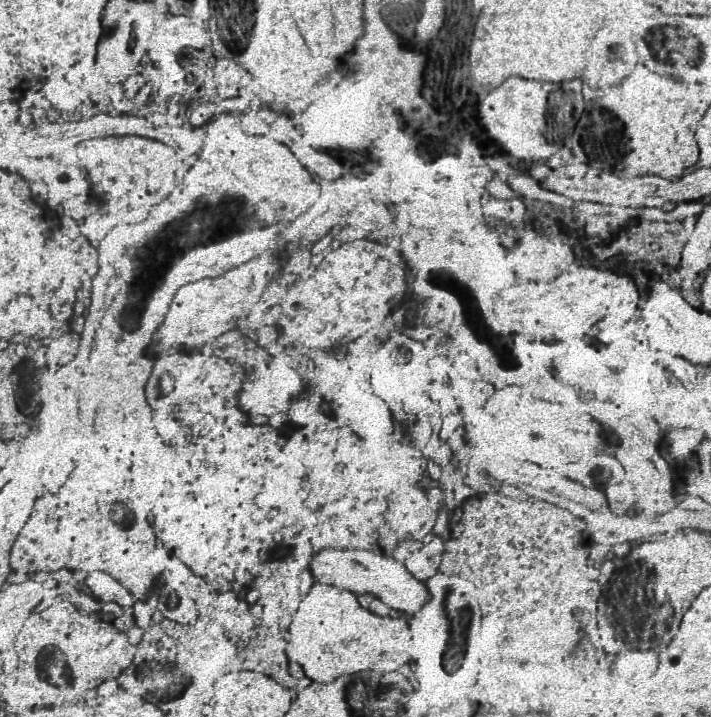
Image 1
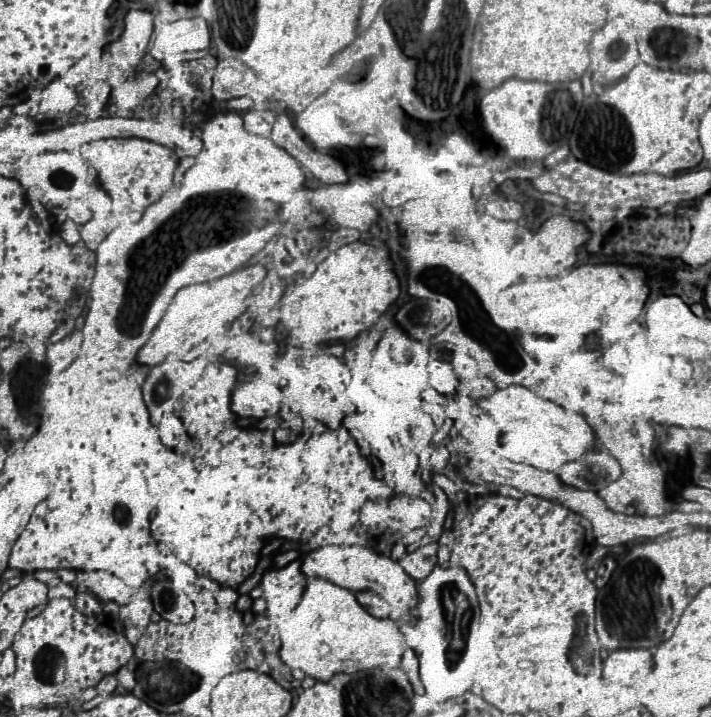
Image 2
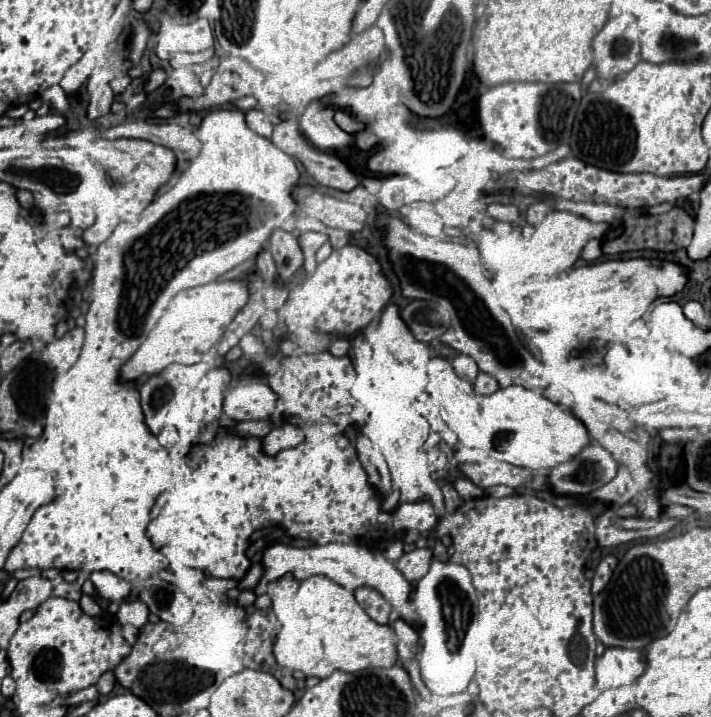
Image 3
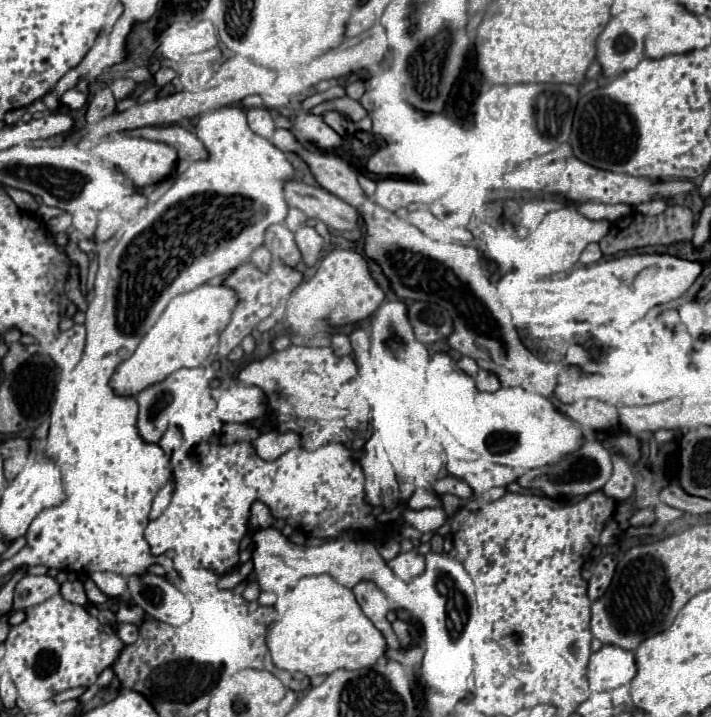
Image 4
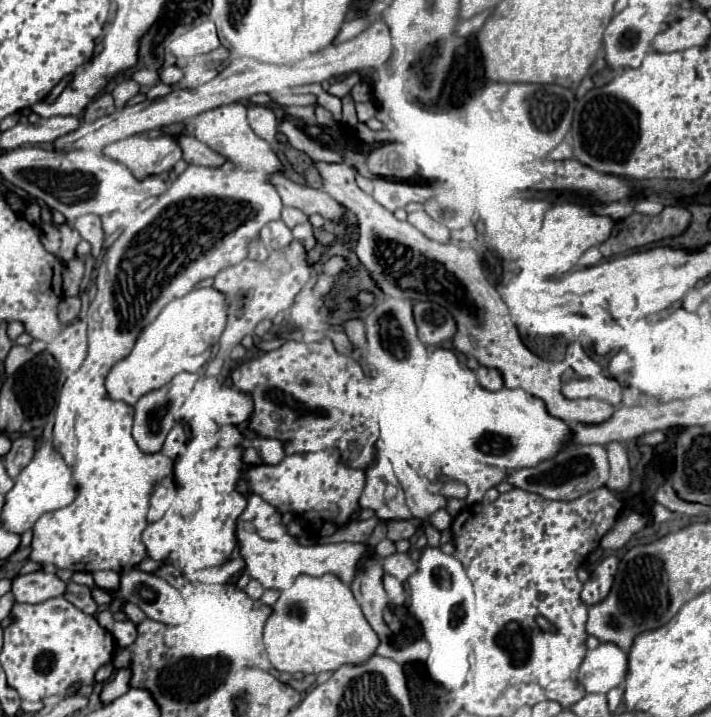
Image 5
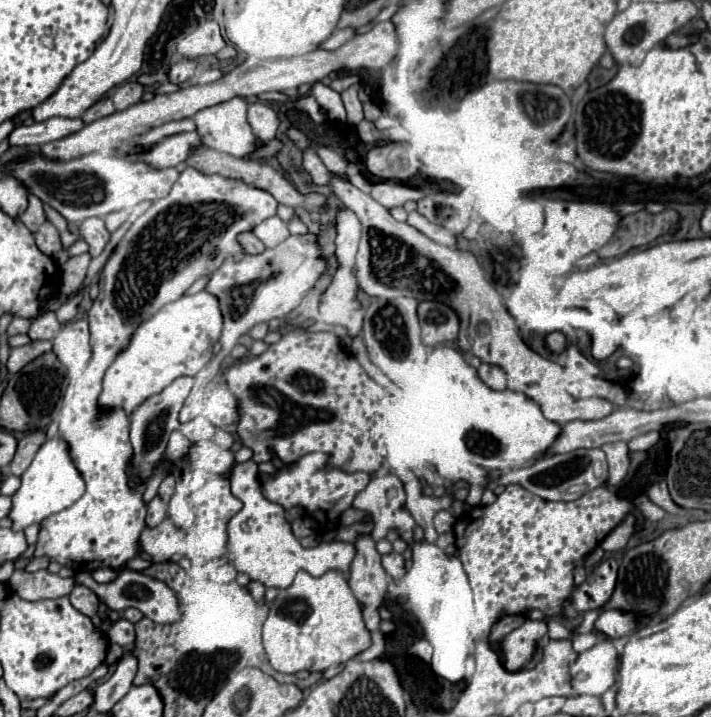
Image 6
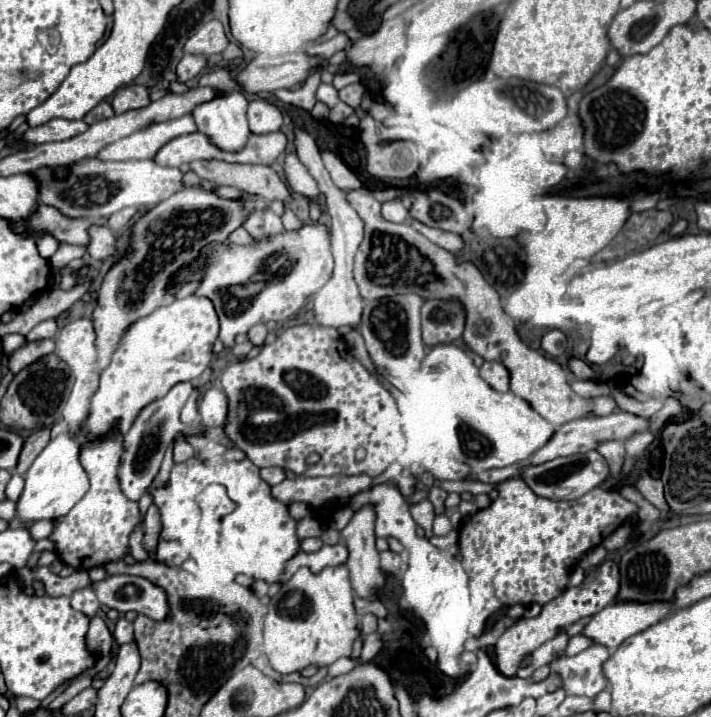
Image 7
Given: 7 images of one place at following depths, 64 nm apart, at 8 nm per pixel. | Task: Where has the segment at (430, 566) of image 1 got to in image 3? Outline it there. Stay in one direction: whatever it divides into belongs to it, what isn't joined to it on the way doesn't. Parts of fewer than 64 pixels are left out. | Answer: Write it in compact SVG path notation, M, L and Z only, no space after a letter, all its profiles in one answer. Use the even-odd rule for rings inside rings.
M416 548L416 550L408 552L408 554L404 554L396 562L396 568L402 572L402 576L408 582L416 582L428 572L430 562L432 562L432 552L428 548Z

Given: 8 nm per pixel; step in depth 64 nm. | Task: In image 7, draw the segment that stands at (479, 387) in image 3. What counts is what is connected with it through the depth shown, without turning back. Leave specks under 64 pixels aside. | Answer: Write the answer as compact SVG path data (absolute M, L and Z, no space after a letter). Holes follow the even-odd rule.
M484 362L480 366L482 378L498 392L508 392L510 390L510 372L504 364L500 362Z

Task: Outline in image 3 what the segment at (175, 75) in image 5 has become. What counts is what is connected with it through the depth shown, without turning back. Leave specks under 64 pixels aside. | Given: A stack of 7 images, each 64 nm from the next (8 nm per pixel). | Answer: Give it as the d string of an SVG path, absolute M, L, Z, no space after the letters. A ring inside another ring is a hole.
M154 70L146 80L146 92L156 90L160 84L164 84L164 80L166 80L166 72L164 70Z

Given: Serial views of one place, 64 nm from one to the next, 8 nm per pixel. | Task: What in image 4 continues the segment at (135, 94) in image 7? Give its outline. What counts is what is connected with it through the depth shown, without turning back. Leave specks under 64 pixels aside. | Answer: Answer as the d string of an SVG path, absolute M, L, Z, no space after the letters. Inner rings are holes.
M120 78L120 80L112 82L112 92L114 92L114 98L118 102L124 100L126 96L130 96L134 92L134 88L136 88L136 82L130 80L130 78Z

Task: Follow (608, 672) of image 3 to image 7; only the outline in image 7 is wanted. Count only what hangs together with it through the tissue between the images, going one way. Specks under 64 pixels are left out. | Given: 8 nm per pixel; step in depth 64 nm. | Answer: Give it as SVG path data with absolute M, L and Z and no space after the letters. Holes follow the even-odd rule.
M590 646L576 656L560 656L552 664L538 668L532 674L532 682L542 682L550 674L556 674L568 694L594 698L608 686L600 674L600 666L608 660L608 656L610 652L604 650L604 646Z

